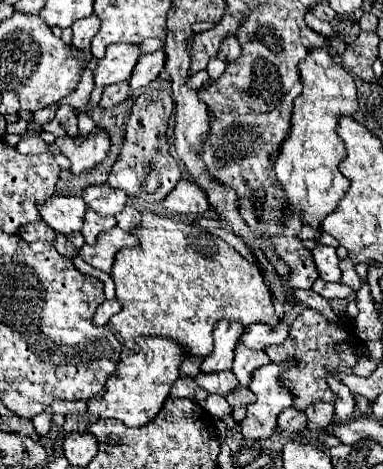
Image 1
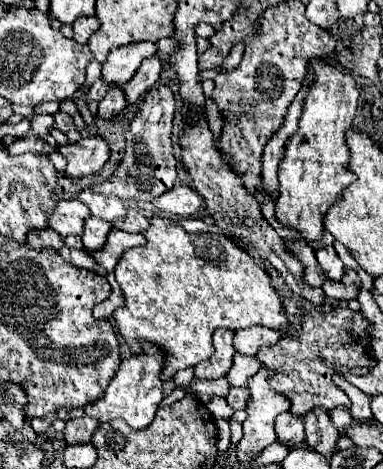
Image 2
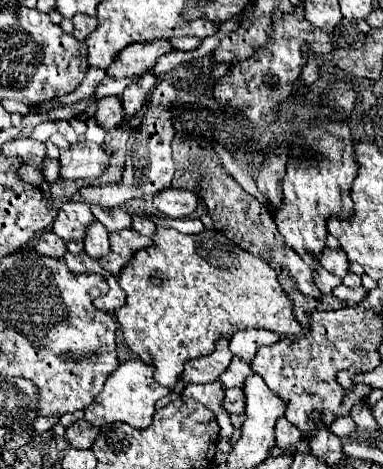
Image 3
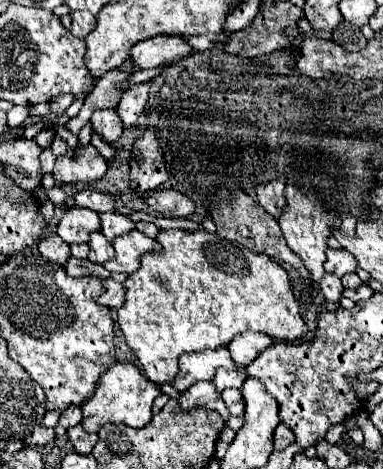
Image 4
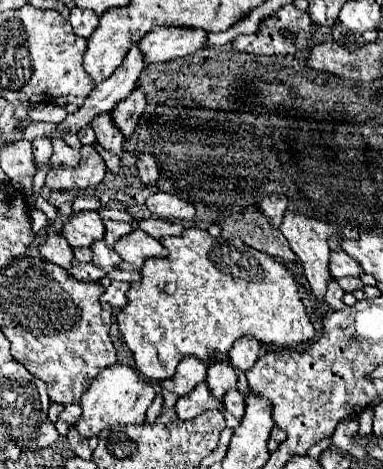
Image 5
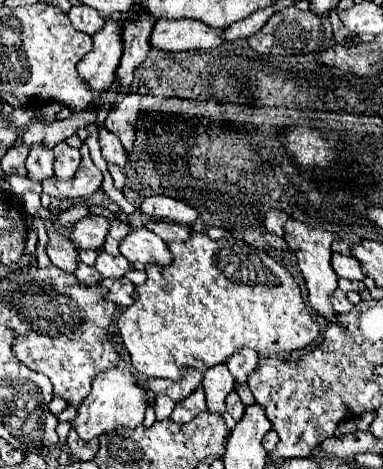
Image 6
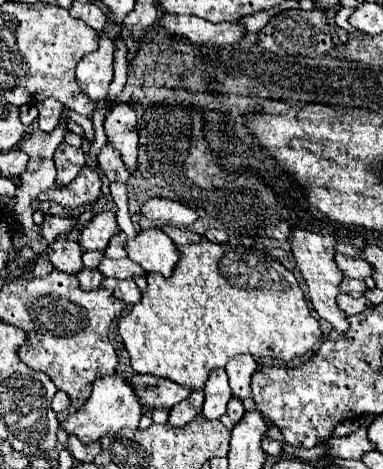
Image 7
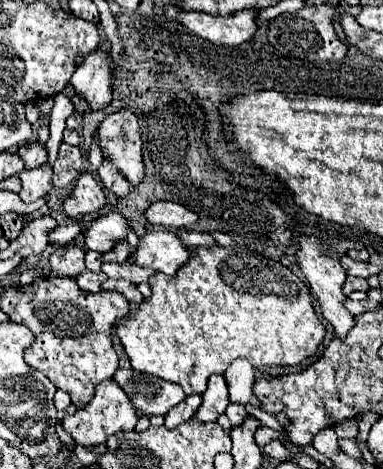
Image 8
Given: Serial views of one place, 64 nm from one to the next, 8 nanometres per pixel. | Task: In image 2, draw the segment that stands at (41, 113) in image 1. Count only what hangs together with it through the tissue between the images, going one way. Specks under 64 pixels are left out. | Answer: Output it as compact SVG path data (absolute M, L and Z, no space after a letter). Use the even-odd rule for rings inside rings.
M36 114L31 120L33 132L41 138L46 138L49 134L49 129L54 127L54 125L54 118L49 114Z

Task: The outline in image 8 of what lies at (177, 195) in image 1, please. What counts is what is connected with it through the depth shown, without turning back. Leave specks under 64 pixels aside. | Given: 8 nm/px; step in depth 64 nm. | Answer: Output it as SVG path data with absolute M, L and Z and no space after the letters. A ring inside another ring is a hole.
M158 200L150 204L146 210L146 218L150 224L164 228L188 228L198 220L198 216L192 210L168 200Z

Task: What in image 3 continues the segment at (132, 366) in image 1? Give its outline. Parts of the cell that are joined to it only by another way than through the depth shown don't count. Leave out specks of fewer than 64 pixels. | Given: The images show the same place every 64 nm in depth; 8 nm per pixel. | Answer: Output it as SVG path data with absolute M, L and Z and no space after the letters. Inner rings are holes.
M128 360L122 362L112 372L112 376L108 376L104 390L96 396L96 400L88 408L84 408L84 420L92 422L94 426L104 426L110 422L126 422L132 428L146 428L152 422L156 402L170 392L172 388L164 388L156 384L150 364L144 364L142 360Z

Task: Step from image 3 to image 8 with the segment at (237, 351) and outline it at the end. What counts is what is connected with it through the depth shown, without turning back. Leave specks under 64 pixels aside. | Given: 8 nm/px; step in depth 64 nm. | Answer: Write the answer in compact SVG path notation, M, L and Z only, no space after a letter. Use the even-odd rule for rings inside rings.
M234 360L226 368L224 376L226 376L228 388L230 388L230 402L258 406L258 400L252 392L252 384L256 380L256 370L252 368L252 364L248 364L248 360Z

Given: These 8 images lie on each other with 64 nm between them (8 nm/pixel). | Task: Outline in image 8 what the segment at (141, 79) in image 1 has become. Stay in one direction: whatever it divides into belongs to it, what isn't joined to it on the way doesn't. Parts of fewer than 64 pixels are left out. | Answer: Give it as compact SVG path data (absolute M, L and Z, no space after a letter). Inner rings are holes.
M118 110L106 116L98 126L98 136L104 158L112 160L132 186L138 186L144 178L144 162L136 114L132 110Z

